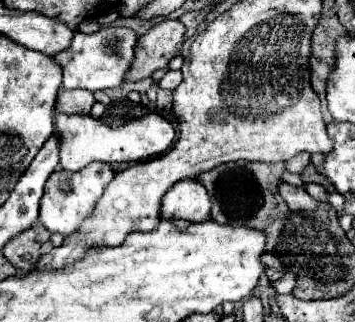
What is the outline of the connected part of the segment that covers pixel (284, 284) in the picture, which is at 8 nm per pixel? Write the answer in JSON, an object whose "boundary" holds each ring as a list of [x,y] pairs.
{"boundary":[[[287,271],[284,276],[272,283],[278,294],[289,294],[293,291],[297,282],[296,274],[292,271]]]}

